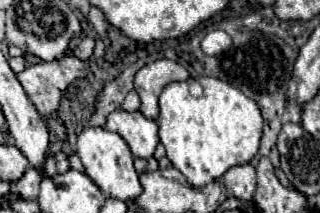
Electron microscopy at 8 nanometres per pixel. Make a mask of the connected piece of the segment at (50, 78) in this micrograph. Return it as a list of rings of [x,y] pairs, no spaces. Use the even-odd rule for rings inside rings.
[[[96,39],[93,56],[79,60],[73,56],[63,56],[53,62],[39,62],[17,74],[17,80],[25,88],[29,100],[35,104],[39,114],[51,118],[59,110],[61,96],[71,80],[87,74],[93,59],[105,55],[107,47],[101,39]]]

